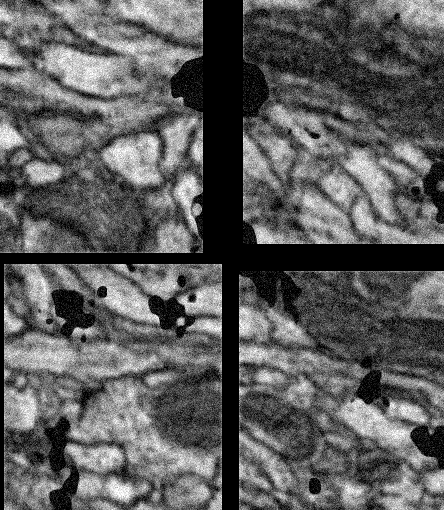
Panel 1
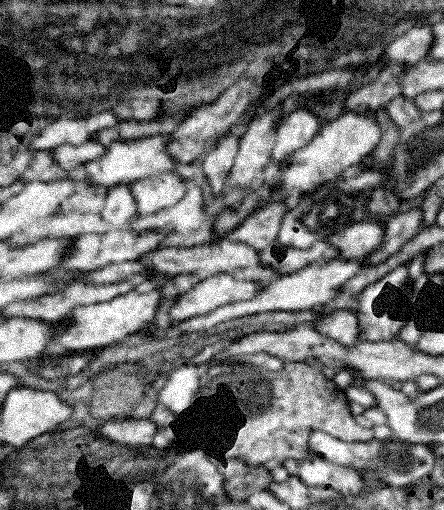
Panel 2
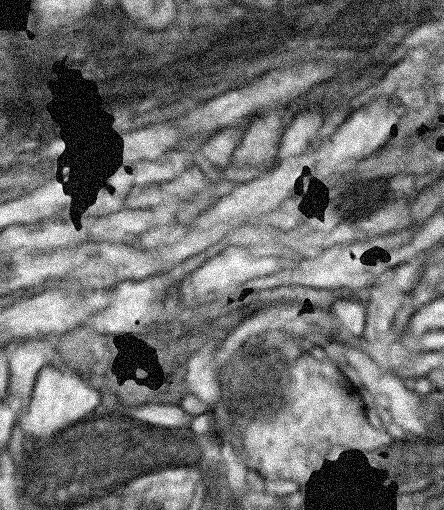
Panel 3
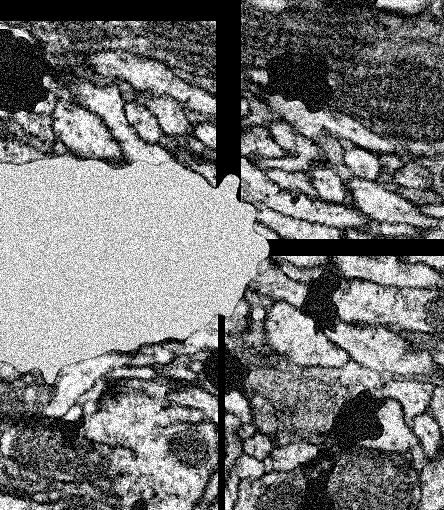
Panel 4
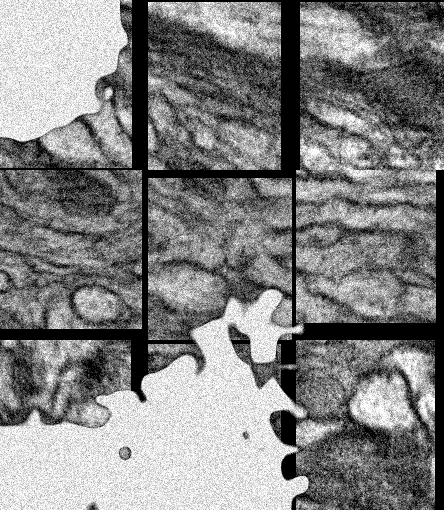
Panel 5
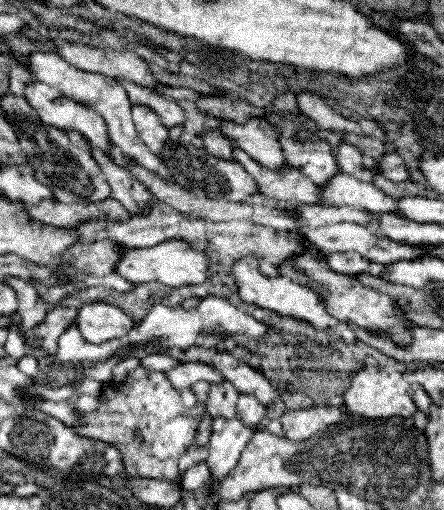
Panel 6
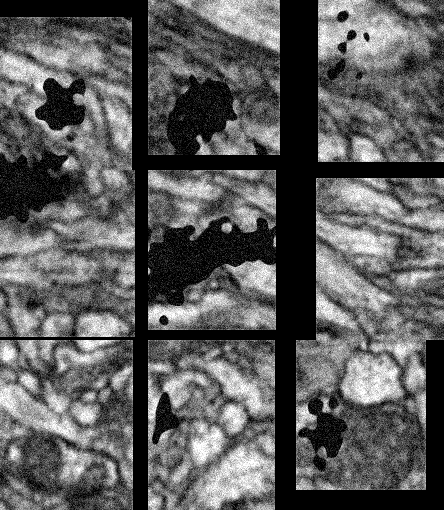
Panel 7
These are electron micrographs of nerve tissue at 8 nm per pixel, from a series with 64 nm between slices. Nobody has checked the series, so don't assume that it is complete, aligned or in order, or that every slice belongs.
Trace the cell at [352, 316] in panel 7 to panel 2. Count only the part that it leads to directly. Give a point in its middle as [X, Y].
[96, 326]

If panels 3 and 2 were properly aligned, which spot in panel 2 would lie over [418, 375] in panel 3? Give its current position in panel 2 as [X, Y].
[409, 377]

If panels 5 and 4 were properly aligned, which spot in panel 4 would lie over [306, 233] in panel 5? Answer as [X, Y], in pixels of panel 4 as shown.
[308, 273]

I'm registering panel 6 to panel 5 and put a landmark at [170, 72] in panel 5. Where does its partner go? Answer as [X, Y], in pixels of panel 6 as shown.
[188, 83]

